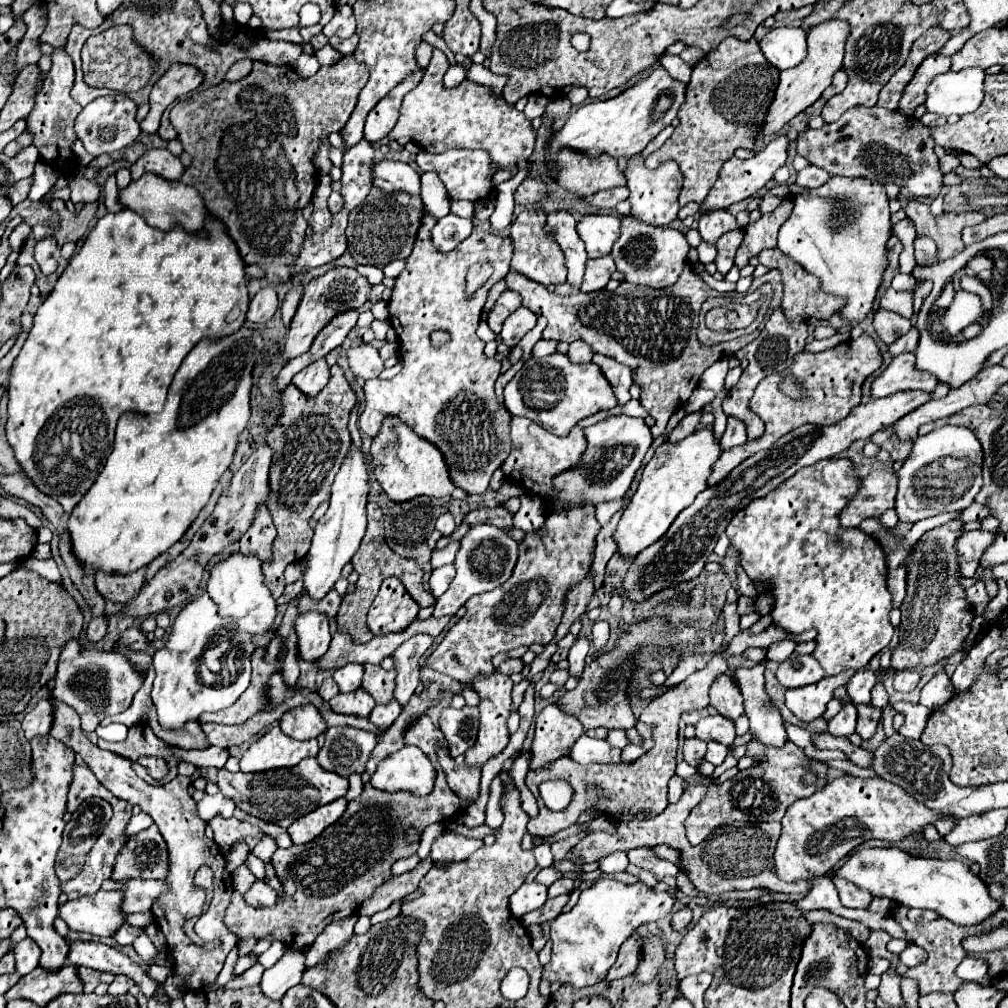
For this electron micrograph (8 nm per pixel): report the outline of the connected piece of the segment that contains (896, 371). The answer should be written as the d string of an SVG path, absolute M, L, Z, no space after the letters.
M914 353L894 357L894 361L884 369L884 373L880 373L880 377L876 377L876 381L872 383L872 395L878 399L906 389L934 391L938 379L934 375L928 375L926 371L916 371L914 363Z

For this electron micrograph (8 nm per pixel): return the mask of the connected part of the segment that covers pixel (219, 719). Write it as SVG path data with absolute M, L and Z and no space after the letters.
M264 647L254 649L252 681L250 681L250 687L238 697L238 701L220 713L204 713L200 717L200 723L212 721L212 723L222 723L222 725L240 725L264 709L264 703L268 703L268 699L266 699L268 679L274 671L270 665L266 665L262 661L262 655L264 655Z

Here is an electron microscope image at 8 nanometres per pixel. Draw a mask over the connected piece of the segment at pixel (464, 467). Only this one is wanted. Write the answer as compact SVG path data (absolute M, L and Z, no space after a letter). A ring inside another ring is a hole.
M426 213L414 249L406 261L406 269L398 275L388 303L390 323L400 339L402 371L390 381L366 381L360 429L368 437L374 437L386 415L398 415L418 431L420 437L442 447L456 487L466 493L484 493L492 473L504 463L510 451L510 413L494 395L500 361L484 355L484 341L476 337L476 327L488 289L508 273L512 241L476 229L452 253L442 255L430 241L434 223L436 219ZM476 261L490 261L494 273L472 297L468 297L466 275ZM434 329L448 329L452 339L442 347L432 347L428 335Z

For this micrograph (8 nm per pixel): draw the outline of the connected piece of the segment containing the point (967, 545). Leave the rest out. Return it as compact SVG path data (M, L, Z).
M966 531L960 535L960 539L956 539L956 553L958 553L958 565L960 565L960 573L964 577L972 577L976 575L980 557L984 553L984 549L988 547L988 543L992 543L996 535L988 533L988 531Z

